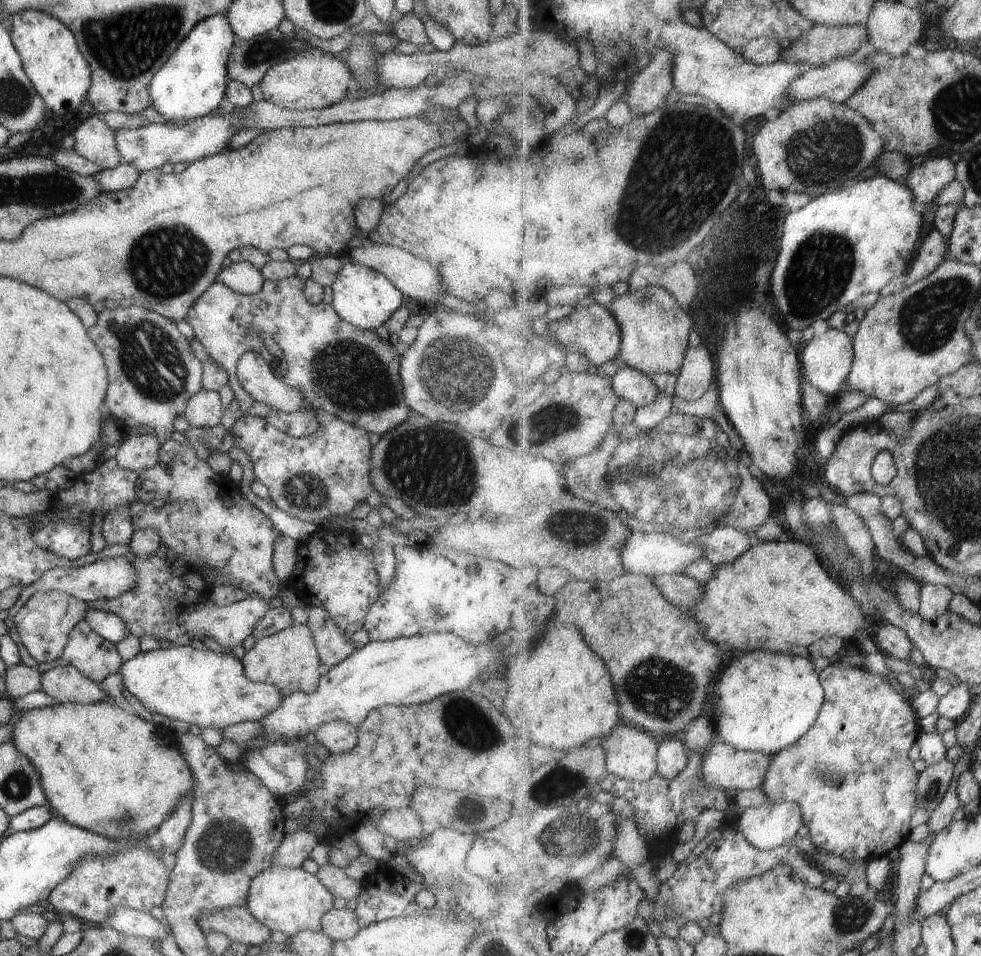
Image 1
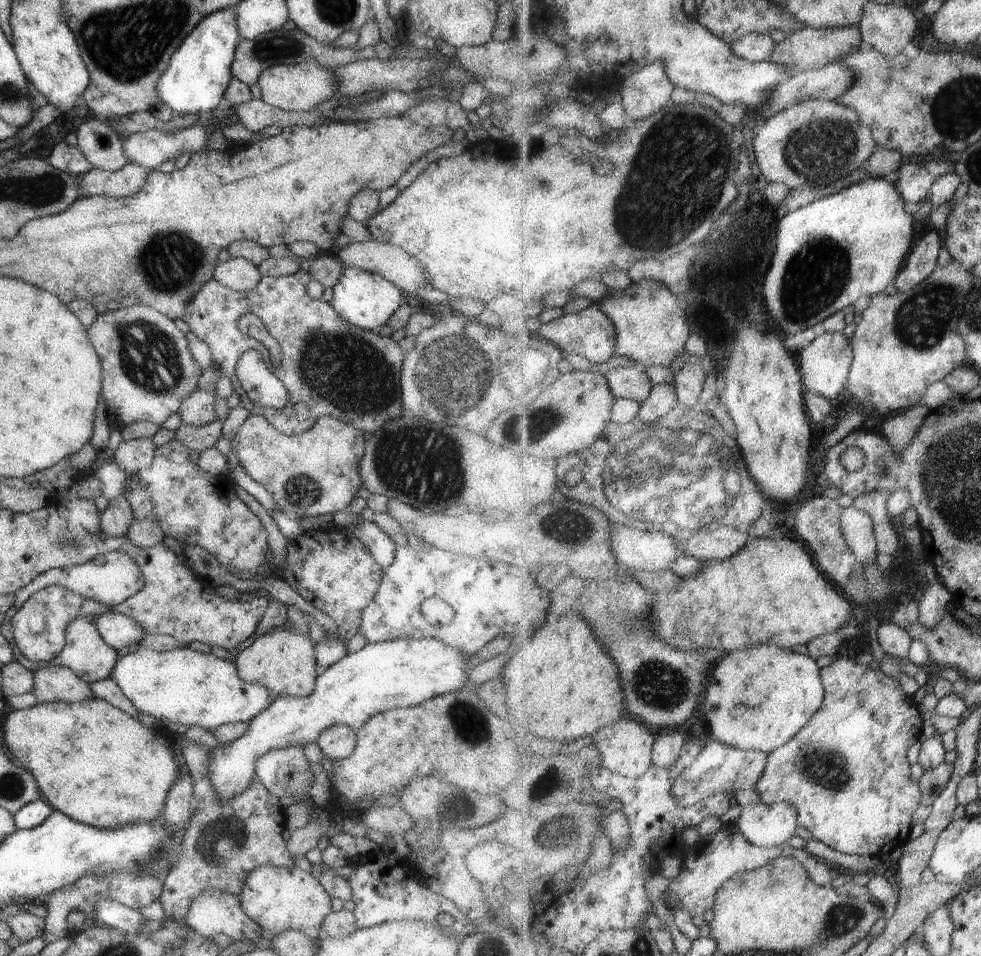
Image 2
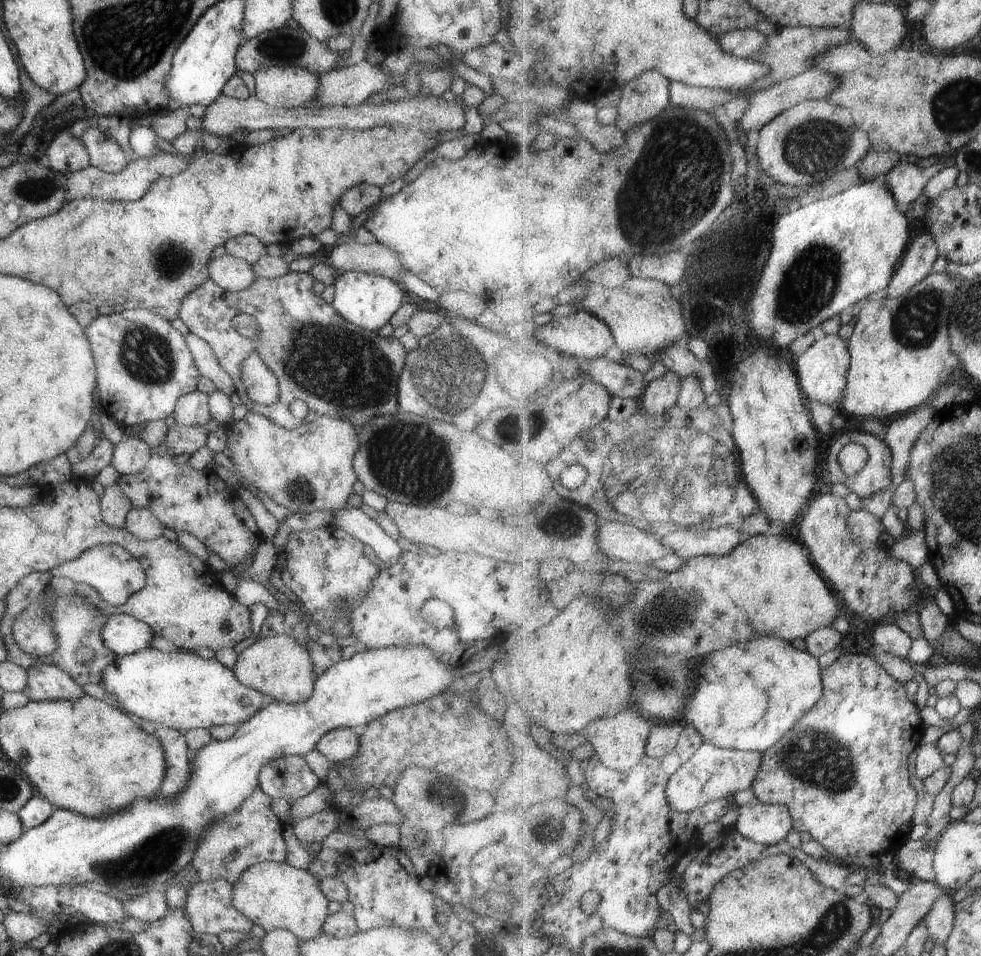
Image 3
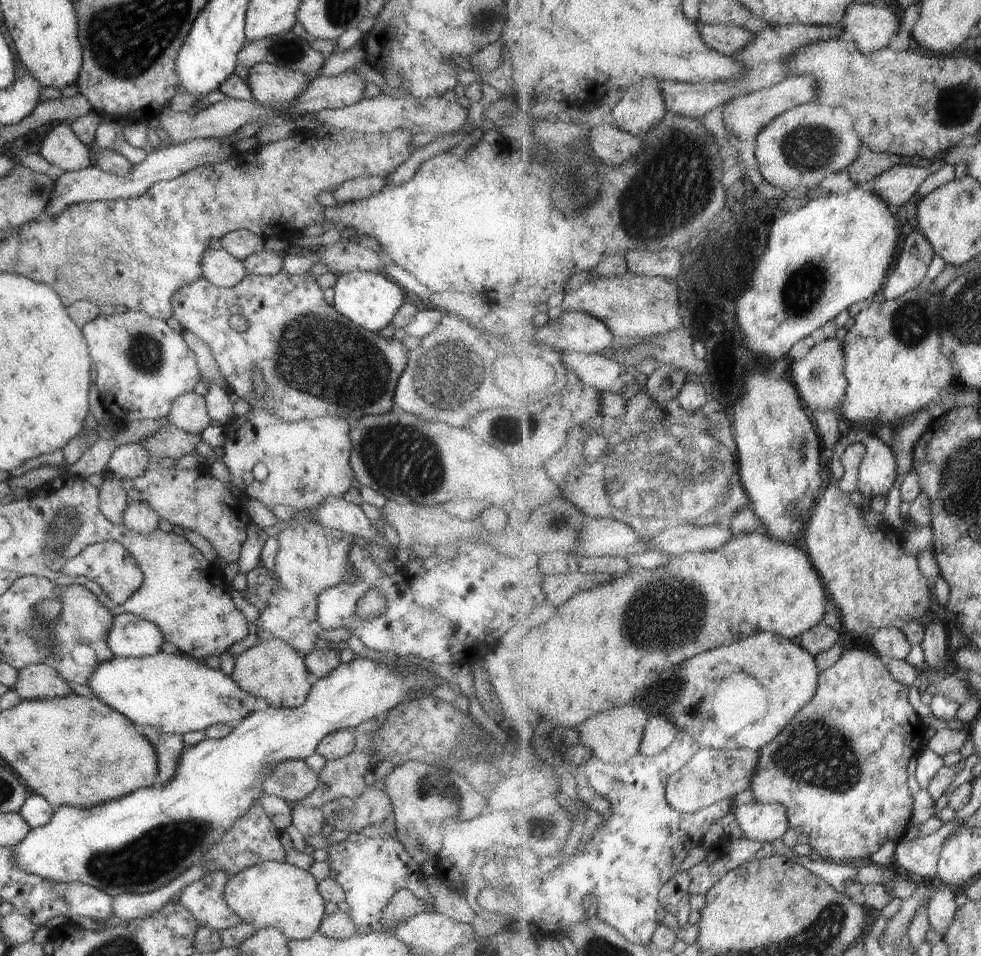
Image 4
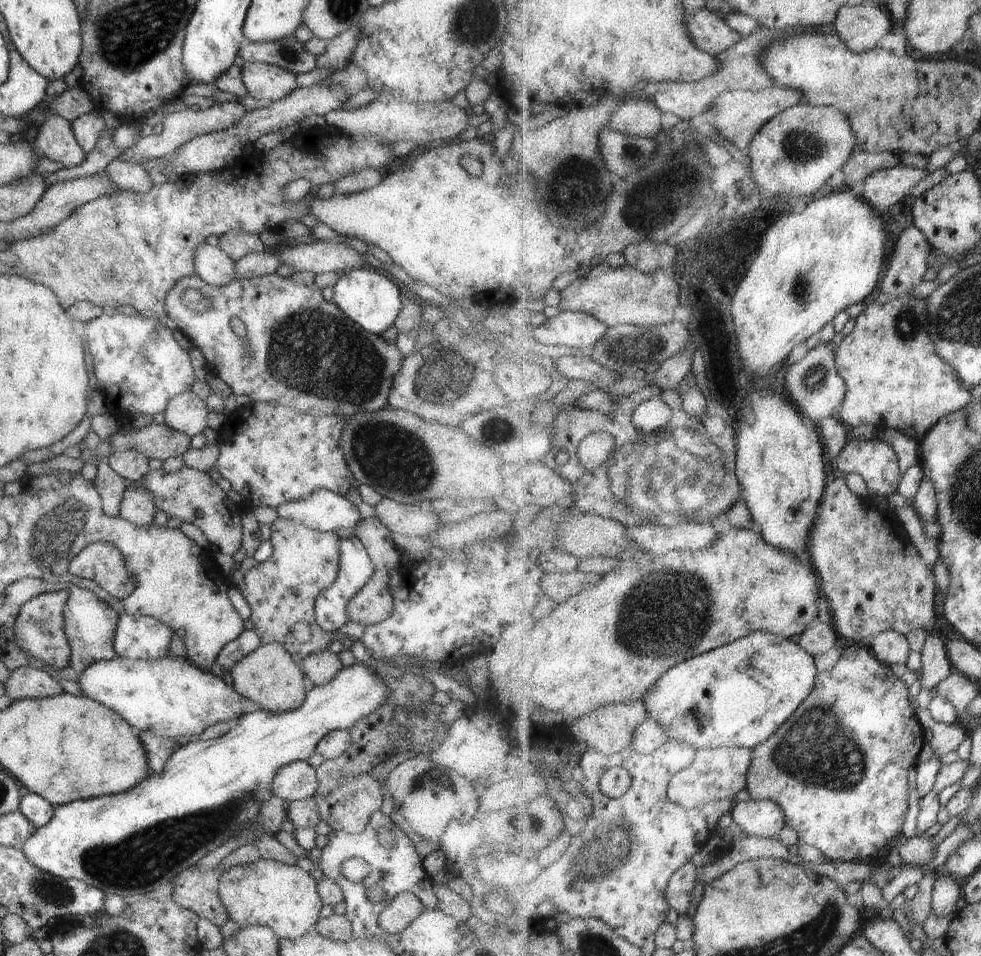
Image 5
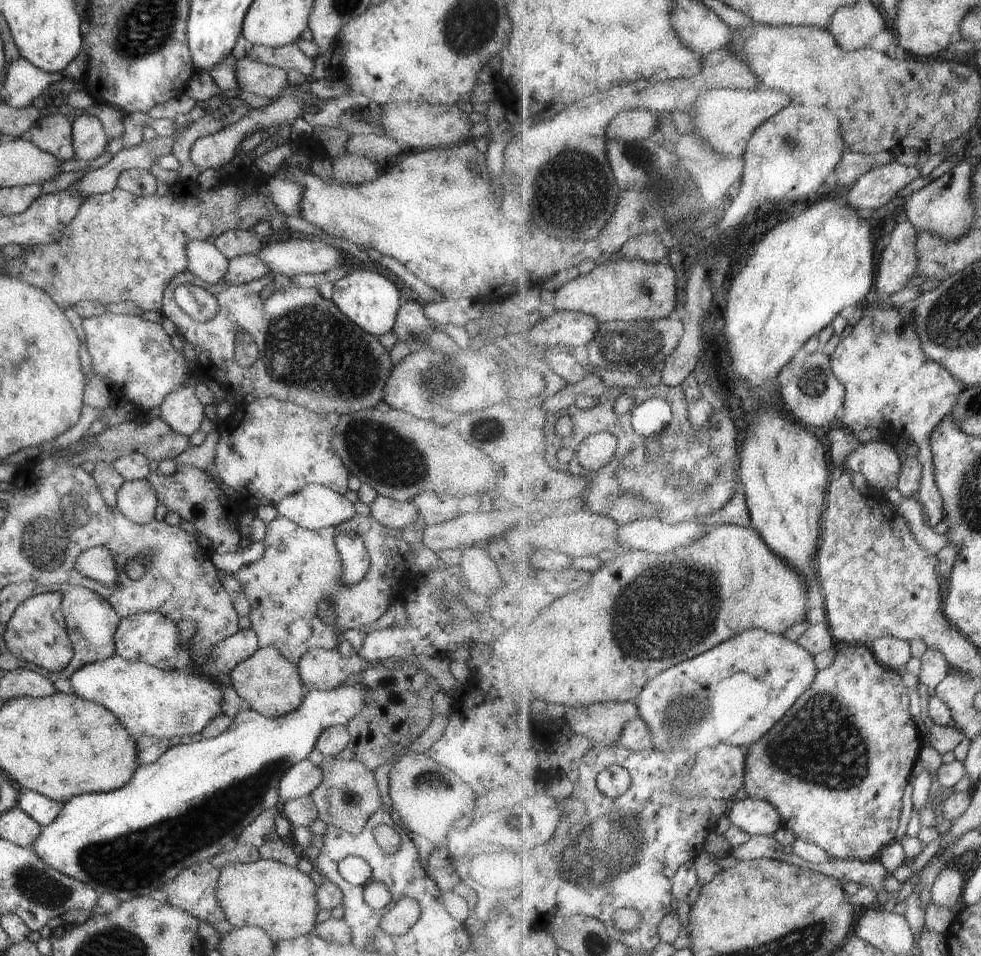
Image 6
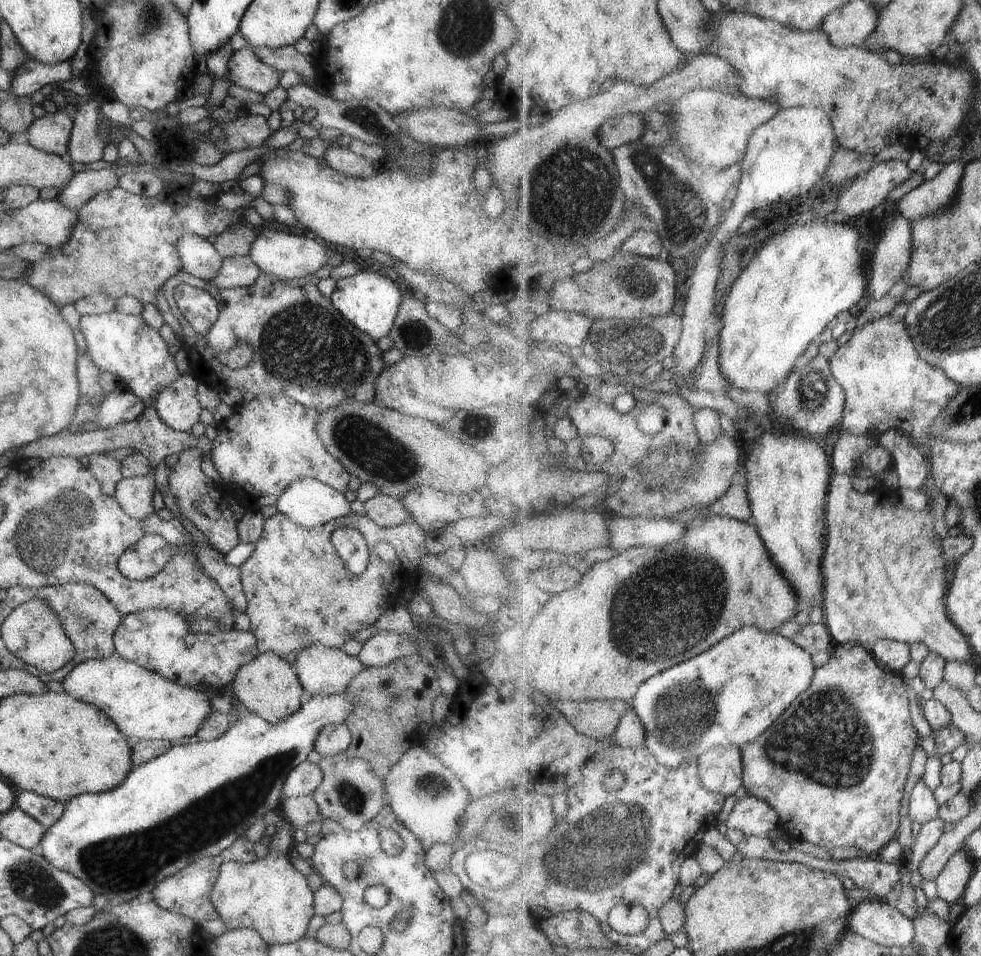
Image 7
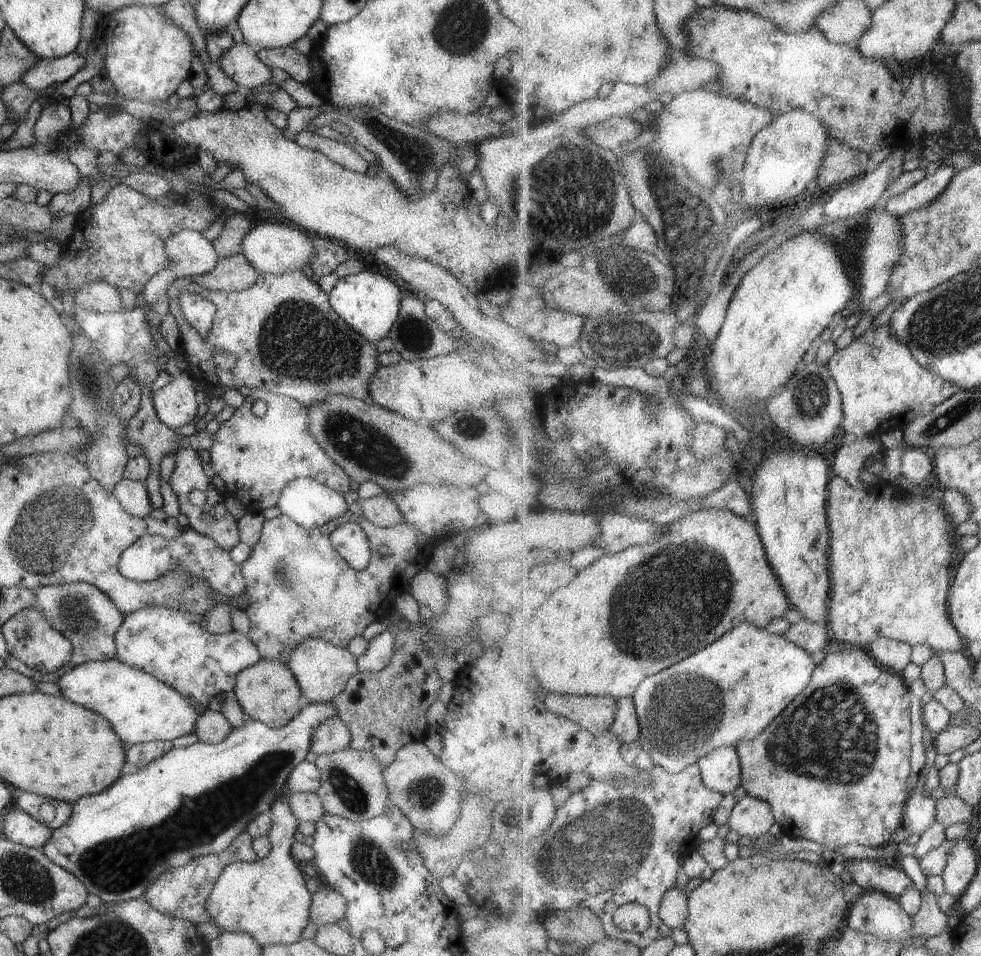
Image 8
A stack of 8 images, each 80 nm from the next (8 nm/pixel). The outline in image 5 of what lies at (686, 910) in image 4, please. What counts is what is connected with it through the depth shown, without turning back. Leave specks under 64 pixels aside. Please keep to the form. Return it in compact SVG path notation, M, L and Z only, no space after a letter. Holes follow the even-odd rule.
M685 864L685 867L679 868L673 879L669 882L668 887L668 904L669 908L673 908L678 916L686 916L691 906L691 896L693 896L693 888L697 883L697 870L693 864Z

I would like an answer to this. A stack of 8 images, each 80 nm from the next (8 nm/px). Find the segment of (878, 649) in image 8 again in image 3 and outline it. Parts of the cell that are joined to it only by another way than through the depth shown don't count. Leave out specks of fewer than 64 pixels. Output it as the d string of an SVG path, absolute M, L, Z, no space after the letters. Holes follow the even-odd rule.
M881 624L879 625L872 634L875 649L881 648L884 652L893 654L901 659L908 659L912 652L913 640L907 632L903 629L898 628L897 624Z

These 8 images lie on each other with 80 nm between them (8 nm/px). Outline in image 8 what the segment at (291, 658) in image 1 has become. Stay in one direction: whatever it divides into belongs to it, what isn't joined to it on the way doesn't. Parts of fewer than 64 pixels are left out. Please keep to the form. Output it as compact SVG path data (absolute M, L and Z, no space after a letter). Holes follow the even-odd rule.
M260 658L255 664L243 668L235 678L232 692L237 703L249 715L249 718L263 722L268 728L285 726L301 710L299 706L301 690L297 685L297 680L291 670L277 660Z

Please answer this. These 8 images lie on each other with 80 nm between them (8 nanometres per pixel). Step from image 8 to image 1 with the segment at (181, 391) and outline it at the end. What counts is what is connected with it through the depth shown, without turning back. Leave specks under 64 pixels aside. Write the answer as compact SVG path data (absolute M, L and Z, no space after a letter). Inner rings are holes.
M201 387L185 402L183 415L189 425L209 428L219 423L223 410L217 391Z

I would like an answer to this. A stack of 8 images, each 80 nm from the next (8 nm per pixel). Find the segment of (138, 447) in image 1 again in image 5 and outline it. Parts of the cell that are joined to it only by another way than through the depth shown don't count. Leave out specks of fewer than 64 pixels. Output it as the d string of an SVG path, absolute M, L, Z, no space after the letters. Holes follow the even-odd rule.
M132 449L112 451L105 461L113 472L127 482L139 480L149 470L148 459L141 452Z

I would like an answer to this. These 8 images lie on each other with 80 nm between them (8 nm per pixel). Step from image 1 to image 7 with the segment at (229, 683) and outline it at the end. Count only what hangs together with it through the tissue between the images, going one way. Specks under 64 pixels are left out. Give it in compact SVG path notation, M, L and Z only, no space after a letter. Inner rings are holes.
M116 654L77 664L65 676L62 684L64 692L71 698L93 704L93 707L105 712L125 736L129 749L139 740L170 741L193 736L211 712L210 699L205 692L180 686L157 675L157 672L148 672L133 662L122 660Z

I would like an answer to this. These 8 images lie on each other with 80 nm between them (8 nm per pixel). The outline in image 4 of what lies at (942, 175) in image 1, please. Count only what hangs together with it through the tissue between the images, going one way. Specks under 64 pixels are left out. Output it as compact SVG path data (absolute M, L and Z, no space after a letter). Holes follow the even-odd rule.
M941 158L941 162L934 160L931 168L921 166L895 166L891 170L877 176L874 180L874 192L883 198L889 206L900 207L907 204L915 194L919 192L921 184L929 179L929 176L939 172L948 165L947 160Z

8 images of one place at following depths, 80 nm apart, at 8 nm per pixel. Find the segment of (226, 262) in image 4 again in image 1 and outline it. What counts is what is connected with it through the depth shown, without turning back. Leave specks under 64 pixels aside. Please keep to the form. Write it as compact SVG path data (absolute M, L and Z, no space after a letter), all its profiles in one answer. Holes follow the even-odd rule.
M239 261L222 268L214 280L229 287L233 292L248 295L262 287L264 278L250 262Z

